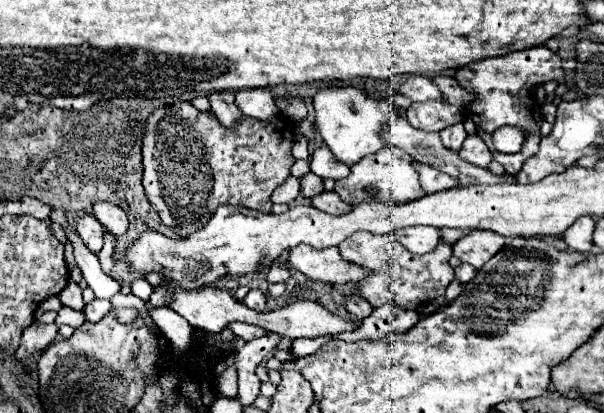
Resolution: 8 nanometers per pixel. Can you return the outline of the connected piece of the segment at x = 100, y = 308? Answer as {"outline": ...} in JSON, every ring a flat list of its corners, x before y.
{"outline":[[94,298,92,302,88,302,88,304,84,306,82,312,86,314,86,320,88,320,88,322,98,322,98,320,104,318,104,314,108,314,110,308,112,308,110,300,98,300,98,298]]}

